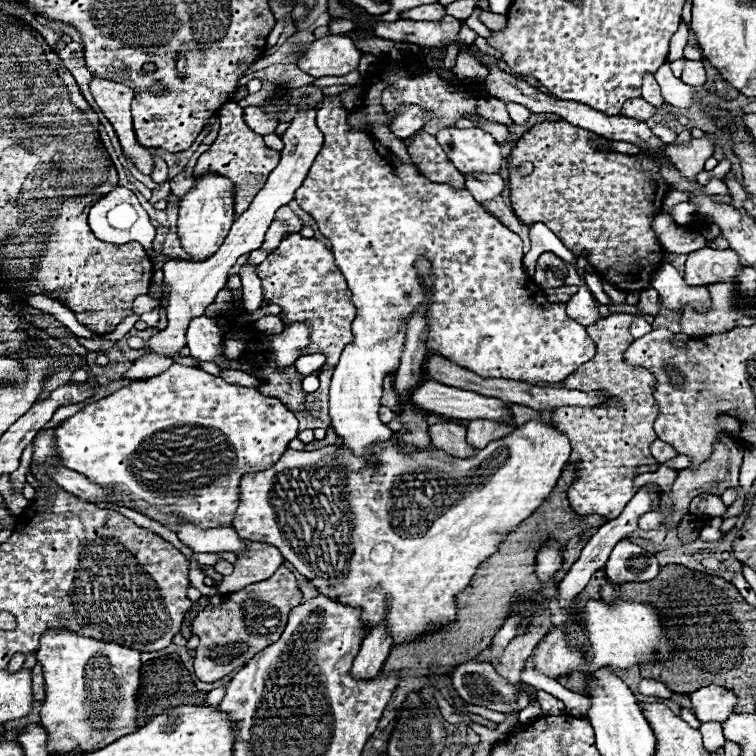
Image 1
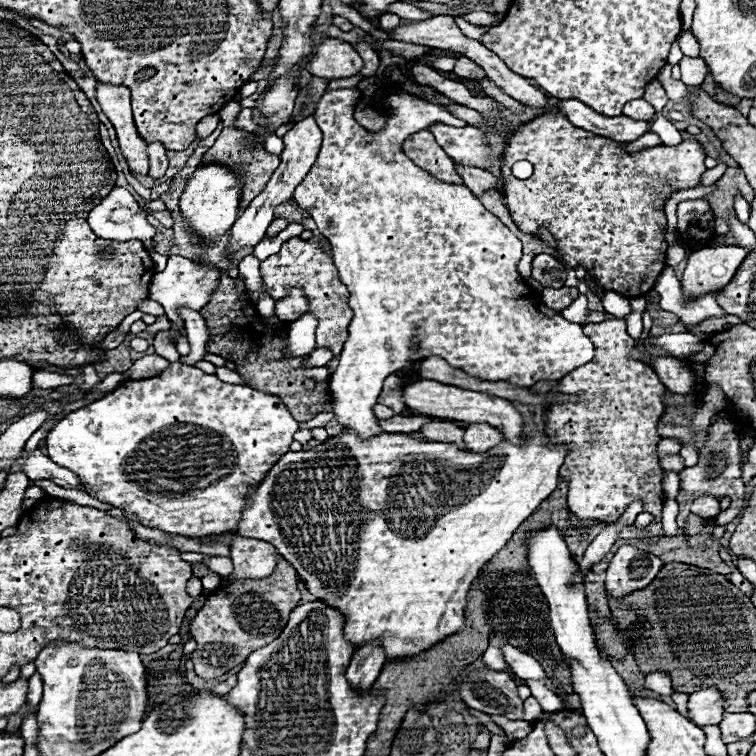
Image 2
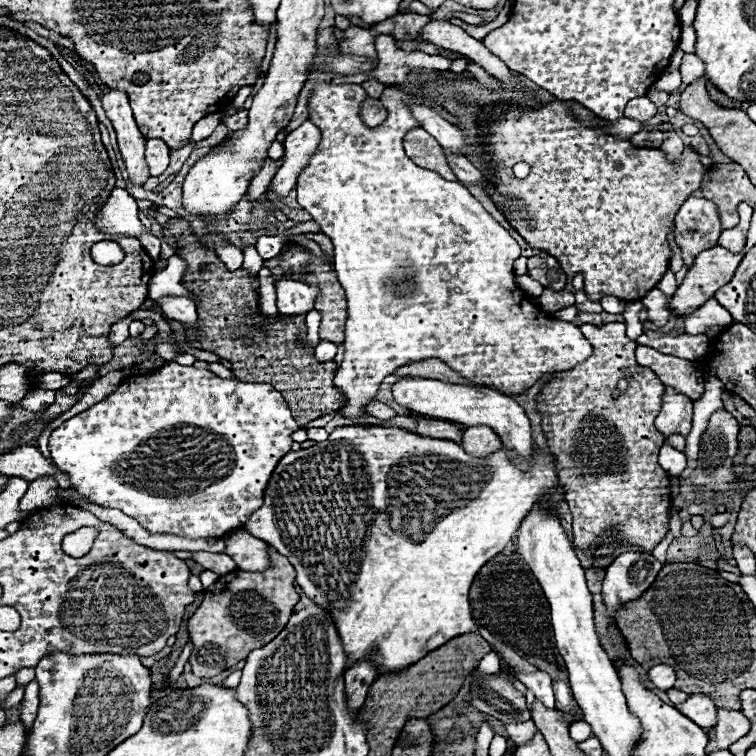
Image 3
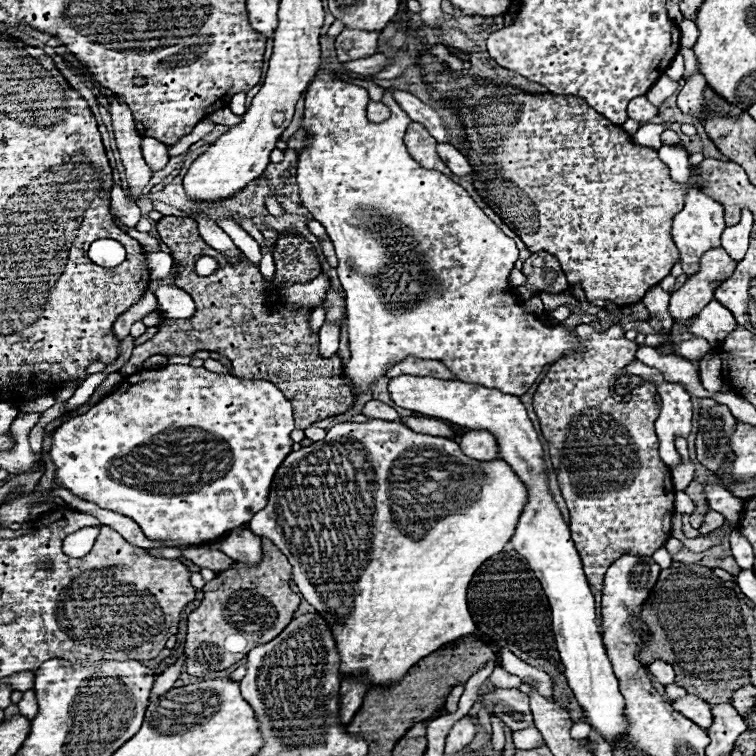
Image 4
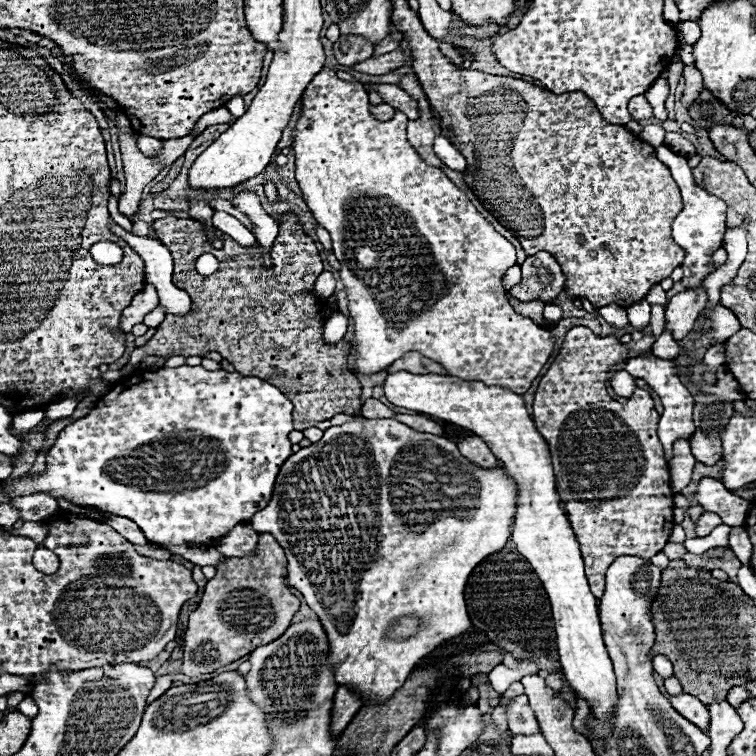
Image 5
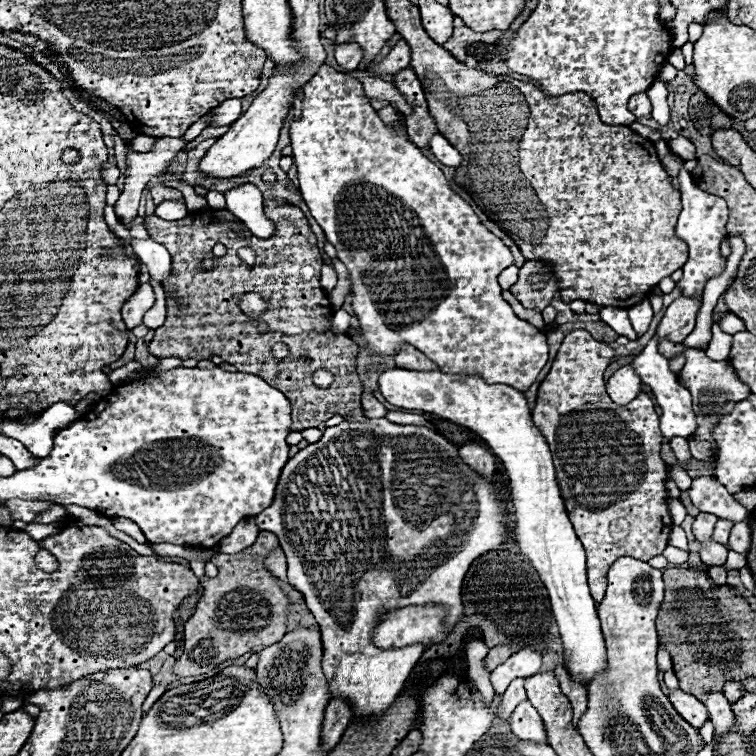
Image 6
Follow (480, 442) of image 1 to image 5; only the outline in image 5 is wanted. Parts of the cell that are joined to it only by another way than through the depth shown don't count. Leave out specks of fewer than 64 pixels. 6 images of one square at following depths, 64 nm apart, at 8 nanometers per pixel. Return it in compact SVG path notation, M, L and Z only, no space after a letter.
M468 436L464 438L460 444L460 454L468 460L472 460L472 464L480 464L480 468L492 468L498 464L496 456L492 450L488 448L488 444L480 438L480 436Z

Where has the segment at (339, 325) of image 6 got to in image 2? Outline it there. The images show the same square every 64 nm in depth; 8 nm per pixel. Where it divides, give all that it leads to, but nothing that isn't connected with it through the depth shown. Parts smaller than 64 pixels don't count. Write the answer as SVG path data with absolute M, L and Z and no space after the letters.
M316 348L314 352L310 352L310 356L308 356L308 366L324 366L324 364L328 364L332 360L332 350L330 348Z

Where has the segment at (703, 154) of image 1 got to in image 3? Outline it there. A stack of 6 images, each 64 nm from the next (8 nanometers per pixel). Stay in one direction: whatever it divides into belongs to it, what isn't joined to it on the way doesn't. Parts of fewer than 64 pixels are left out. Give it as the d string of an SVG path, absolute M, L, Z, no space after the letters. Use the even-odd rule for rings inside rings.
M554 98L550 104L538 108L518 108L516 102L486 104L476 124L480 128L478 136L482 136L482 160L488 172L482 184L484 192L530 248L556 256L568 278L576 274L584 276L584 290L592 302L600 302L604 296L634 302L662 280L672 258L668 234L674 216L680 204L700 188L706 172L698 160L698 152L684 148L682 164L674 168L658 148L634 148L630 140L620 140L602 128L580 124L576 116L572 116L572 100ZM518 162L530 166L526 178L514 176L512 168Z

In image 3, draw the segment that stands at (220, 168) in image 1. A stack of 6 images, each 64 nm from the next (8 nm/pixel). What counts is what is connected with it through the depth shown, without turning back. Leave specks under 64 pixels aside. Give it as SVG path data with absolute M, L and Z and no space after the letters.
M268 158L268 160L264 162L262 170L250 180L250 188L248 188L248 196L250 196L250 200L256 200L260 194L264 194L264 192L268 190L268 184L270 184L274 172L276 172L276 162Z

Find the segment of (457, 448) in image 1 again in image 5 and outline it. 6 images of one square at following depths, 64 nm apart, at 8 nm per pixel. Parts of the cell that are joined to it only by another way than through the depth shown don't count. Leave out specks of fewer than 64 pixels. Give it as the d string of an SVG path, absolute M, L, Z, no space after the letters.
M396 414L394 416L396 420L400 420L402 424L408 424L410 428L414 430L420 430L420 432L432 432L432 434L442 434L442 426L426 416L420 416L420 414Z

